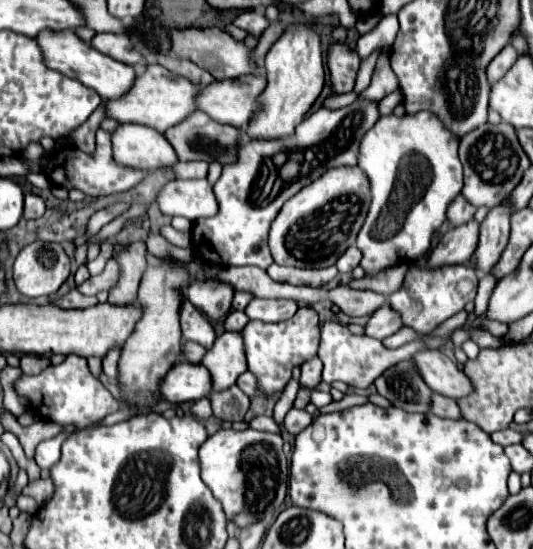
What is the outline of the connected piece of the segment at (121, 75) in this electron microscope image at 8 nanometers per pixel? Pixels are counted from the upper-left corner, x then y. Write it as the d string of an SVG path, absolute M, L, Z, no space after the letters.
M62 31L60 35L38 35L36 41L40 43L40 47L44 51L48 67L62 71L68 77L78 79L86 87L92 87L102 99L120 99L122 95L126 95L132 89L132 85L138 77L134 67L130 67L122 61L116 61L112 57L106 57L100 51L92 49L88 43L78 39L74 35L74 31Z

